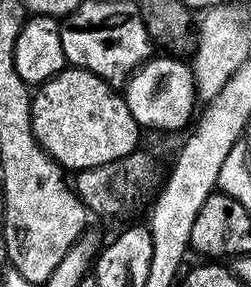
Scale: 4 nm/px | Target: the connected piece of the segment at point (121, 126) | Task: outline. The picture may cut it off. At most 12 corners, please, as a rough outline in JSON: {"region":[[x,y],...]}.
{"region":[[68,65],[35,88],[36,144],[77,173],[141,146],[113,84]]}

